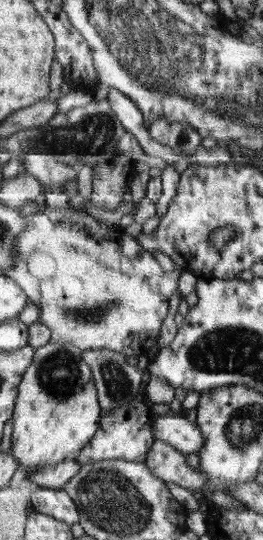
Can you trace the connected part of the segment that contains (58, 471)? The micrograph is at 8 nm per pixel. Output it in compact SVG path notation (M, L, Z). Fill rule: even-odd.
M67 457L65 461L56 465L47 465L38 472L35 471L27 476L27 479L43 488L65 489L65 485L80 470L83 464L73 457Z

